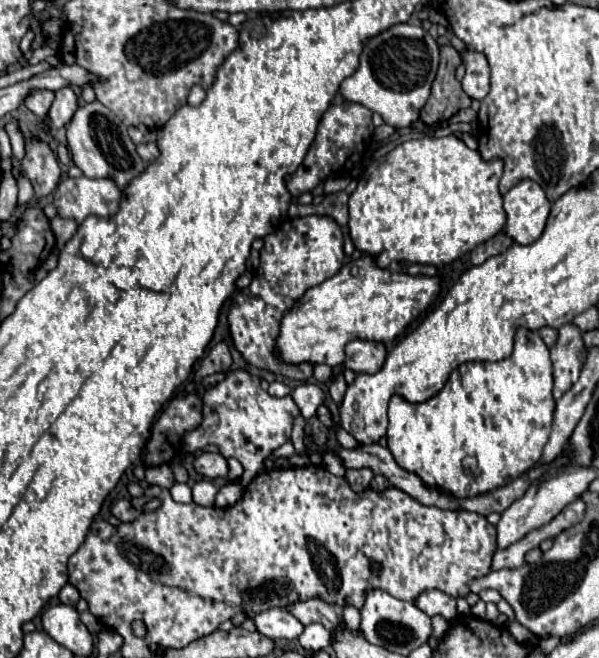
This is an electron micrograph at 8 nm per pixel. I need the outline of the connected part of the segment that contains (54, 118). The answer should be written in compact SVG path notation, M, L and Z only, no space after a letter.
M64 87L64 89L56 91L56 99L54 99L50 113L48 113L50 125L56 129L64 127L72 119L76 107L78 107L78 93L74 89Z

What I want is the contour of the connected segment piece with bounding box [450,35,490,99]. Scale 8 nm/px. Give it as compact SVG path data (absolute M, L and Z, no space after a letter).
M456 35L450 39L450 43L460 53L464 67L466 67L466 75L462 79L462 89L472 99L484 99L490 91L490 67L488 67L486 55L468 49L468 45L464 41L460 41Z

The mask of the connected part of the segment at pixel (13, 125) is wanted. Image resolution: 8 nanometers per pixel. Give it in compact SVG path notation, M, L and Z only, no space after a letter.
M10 119L4 129L6 129L8 137L10 137L14 157L16 157L16 159L22 159L22 157L24 157L24 137L22 137L22 131L20 131L20 127L18 127L18 121L16 121L16 119Z

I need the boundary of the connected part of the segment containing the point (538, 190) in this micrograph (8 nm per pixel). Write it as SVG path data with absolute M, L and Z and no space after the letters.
M520 181L504 195L504 211L508 215L506 235L520 245L534 243L544 231L550 207L550 199L536 181Z

